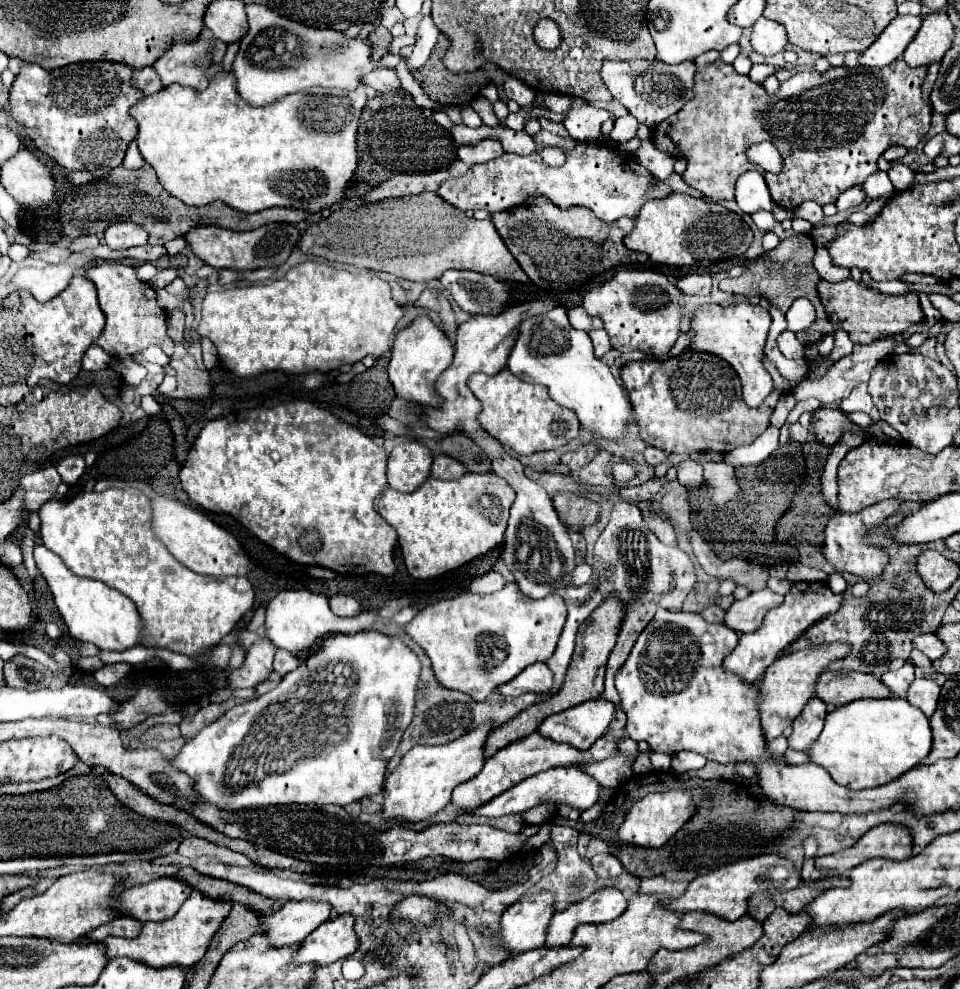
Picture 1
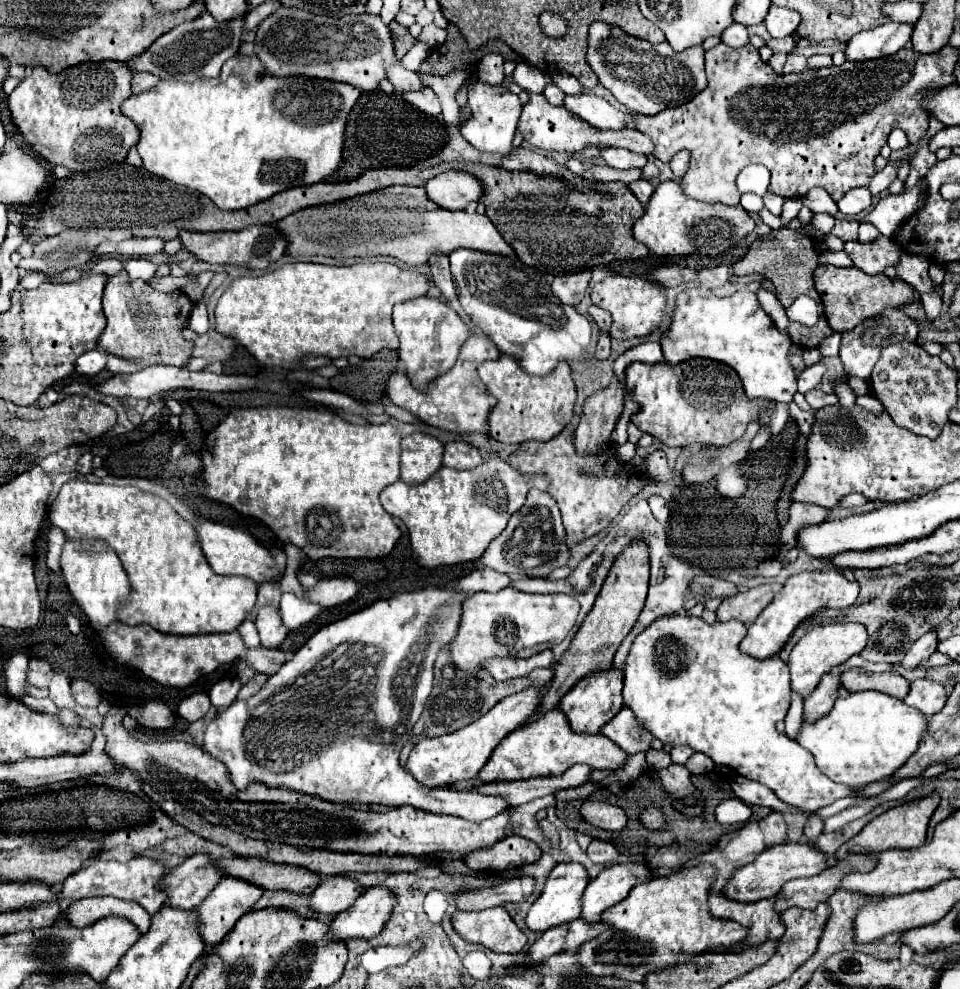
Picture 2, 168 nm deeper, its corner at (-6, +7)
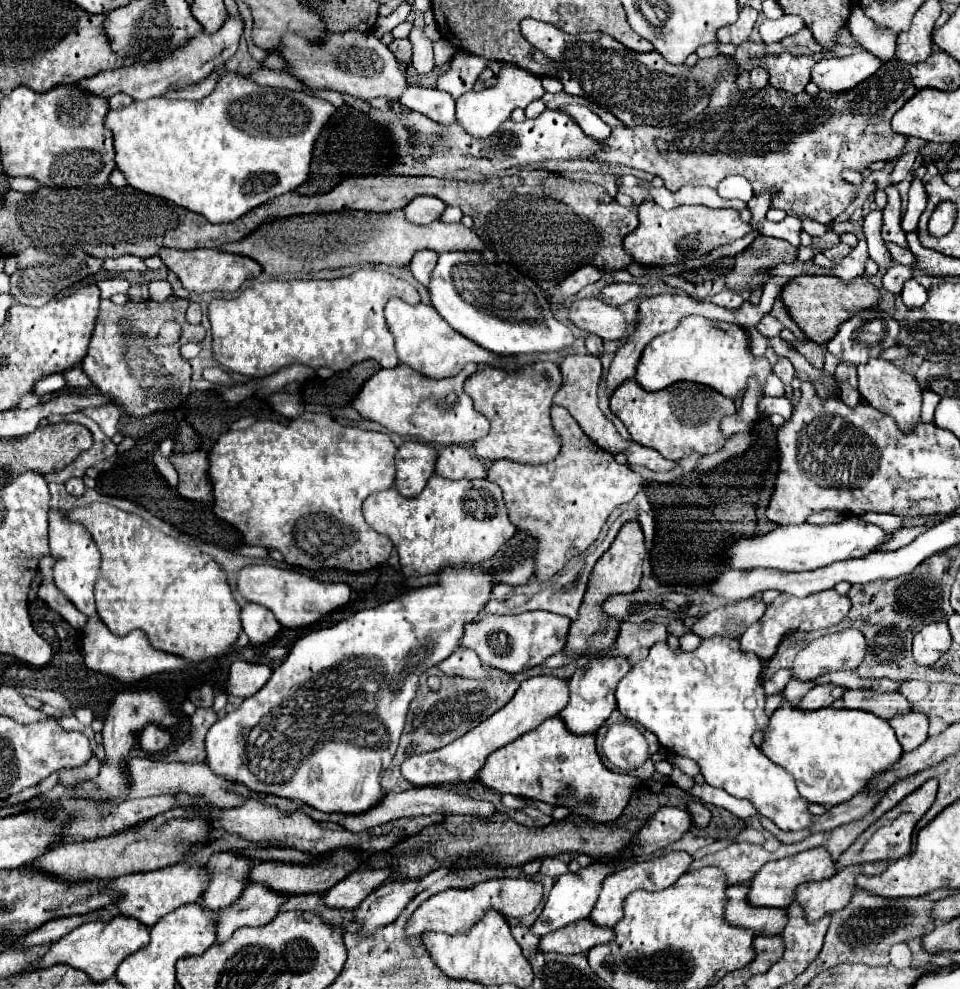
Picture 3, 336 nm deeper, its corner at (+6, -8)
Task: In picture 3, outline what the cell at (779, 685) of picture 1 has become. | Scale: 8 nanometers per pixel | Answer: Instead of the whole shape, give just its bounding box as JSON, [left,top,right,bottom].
[793,629,865,681]

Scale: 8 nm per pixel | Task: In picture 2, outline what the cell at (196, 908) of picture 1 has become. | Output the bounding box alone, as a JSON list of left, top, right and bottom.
[193,878,263,946]

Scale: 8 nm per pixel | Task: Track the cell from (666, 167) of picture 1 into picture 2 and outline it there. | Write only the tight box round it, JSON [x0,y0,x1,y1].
[517,94,653,156]

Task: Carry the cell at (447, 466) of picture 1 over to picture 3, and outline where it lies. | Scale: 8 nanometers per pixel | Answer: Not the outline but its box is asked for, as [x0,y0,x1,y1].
[435,445,487,479]

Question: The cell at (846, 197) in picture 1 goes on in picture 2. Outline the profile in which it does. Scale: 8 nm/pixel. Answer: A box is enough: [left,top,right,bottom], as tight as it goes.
[867,160,903,196]

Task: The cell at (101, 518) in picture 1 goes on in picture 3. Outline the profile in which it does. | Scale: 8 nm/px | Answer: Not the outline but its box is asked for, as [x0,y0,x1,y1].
[65,503,241,661]

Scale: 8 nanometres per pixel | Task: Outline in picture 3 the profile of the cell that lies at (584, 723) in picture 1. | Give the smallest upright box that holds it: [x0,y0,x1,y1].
[559,655,631,735]

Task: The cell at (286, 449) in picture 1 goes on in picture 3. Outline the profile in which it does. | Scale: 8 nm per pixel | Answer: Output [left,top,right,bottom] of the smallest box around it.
[209,413,395,571]

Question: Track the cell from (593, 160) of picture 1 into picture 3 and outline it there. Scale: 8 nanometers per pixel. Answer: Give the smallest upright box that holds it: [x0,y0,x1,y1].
[403,195,445,225]

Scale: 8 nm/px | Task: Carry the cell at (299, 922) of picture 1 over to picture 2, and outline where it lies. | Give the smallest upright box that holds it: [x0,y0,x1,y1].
[311,876,365,914]

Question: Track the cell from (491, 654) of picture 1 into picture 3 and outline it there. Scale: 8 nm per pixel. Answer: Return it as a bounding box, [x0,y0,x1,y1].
[461,611,571,673]

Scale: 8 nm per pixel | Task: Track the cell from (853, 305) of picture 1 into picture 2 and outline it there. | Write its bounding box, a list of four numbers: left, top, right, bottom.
[813,266,913,332]

